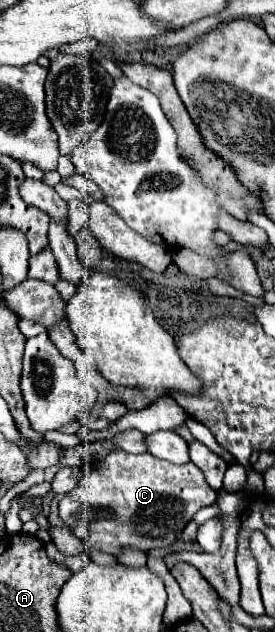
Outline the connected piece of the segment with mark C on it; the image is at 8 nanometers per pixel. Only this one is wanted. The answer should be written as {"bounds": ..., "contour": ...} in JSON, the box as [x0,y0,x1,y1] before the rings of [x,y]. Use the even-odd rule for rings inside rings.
{"bounds":[60,449,216,555],"contour":[[[122,449],[110,451],[94,471],[88,471],[84,479],[60,501],[60,517],[82,541],[90,547],[102,549],[110,555],[116,555],[122,547],[134,547],[140,551],[150,551],[156,547],[168,547],[174,543],[194,513],[202,507],[208,507],[216,501],[216,491],[208,487],[202,471],[194,463],[168,463],[156,459],[150,453],[132,455]]]}

